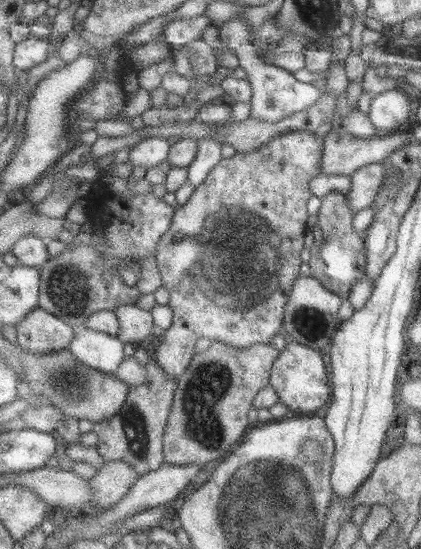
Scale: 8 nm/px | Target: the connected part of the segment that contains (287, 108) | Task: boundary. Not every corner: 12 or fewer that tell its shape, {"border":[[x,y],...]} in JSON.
{"border":[[229,17],[219,38],[252,84],[249,117],[277,122],[324,94],[263,62],[249,25]]}

